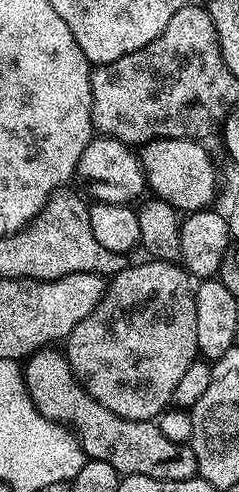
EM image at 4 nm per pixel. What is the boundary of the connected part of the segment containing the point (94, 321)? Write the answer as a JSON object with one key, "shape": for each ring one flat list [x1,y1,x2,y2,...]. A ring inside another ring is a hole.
{"shape":[[146,261,147,262,139,262,136,266,135,263,129,264,120,274,114,275,114,277,106,283,97,308,93,308,93,312,89,312,89,316,85,316,85,320,81,320,81,324,77,324,77,328,73,328,73,332,65,340,67,362,71,366,71,371,75,373,75,381,87,391,89,396,93,396,93,400,97,400,97,404,109,408,109,412,113,412,125,420,133,420,134,422,150,422,158,419,159,415,168,409,171,397,173,396,173,390,177,387,177,384,180,383,181,376,185,375,189,366,194,364,200,357,200,352,197,348,196,283,179,262]]}

